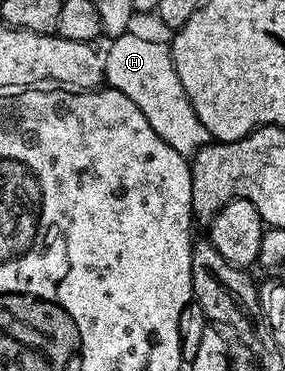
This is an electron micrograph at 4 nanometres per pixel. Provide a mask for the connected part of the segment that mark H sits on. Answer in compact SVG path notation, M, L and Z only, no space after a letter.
M127 31L124 35L113 38L109 42L110 50L105 50L106 63L105 84L109 88L120 91L144 111L144 119L152 123L152 131L168 143L176 151L184 155L193 155L203 145L211 144L210 133L200 123L184 87L180 83L180 75L176 75L176 67L172 63L170 46L164 40L153 41L150 37L141 37L135 31Z

